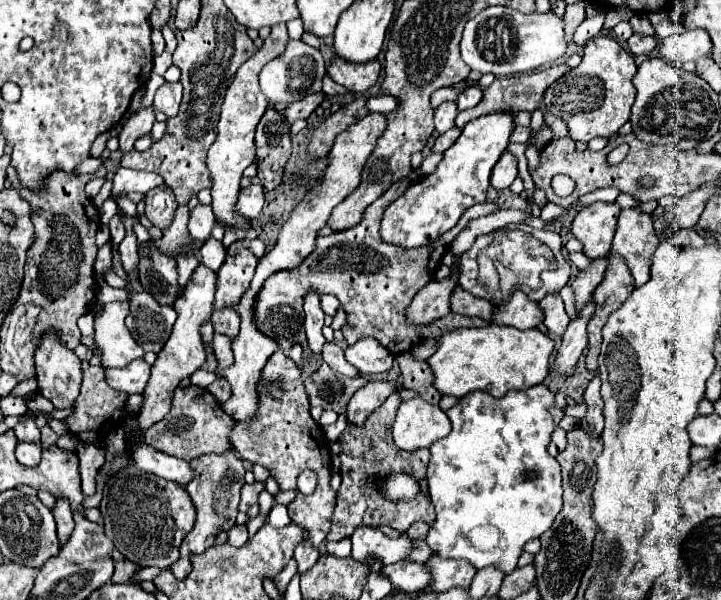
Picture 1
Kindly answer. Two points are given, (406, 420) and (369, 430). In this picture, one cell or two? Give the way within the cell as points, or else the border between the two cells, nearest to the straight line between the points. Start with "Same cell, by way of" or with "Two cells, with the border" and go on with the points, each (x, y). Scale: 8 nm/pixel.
Two cells, with the border (402, 403), (397, 410), (392, 427), (393, 440), (397, 448), (408, 451), (418, 450), (419, 448), (429, 449)

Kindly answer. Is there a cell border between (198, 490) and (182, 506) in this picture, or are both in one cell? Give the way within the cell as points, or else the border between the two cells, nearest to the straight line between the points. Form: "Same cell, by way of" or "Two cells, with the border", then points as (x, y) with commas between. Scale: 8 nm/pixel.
Two cells, with the border (169, 569), (179, 560), (181, 544), (185, 536), (193, 529), (196, 520), (195, 505), (184, 487)

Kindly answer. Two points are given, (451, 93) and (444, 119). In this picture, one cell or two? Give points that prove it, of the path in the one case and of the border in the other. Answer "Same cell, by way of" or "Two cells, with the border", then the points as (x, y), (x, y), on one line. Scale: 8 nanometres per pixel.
Two cells, with the border (434, 109), (437, 108), (437, 106), (444, 104), (445, 102), (456, 102)

